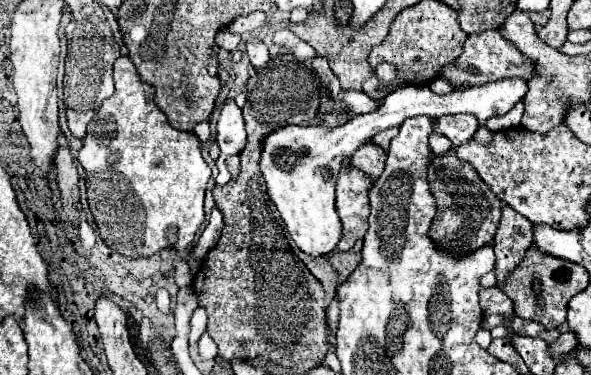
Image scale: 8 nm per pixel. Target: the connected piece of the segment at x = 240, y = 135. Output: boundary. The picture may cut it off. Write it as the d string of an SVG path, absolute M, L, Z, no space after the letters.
M228 102L218 118L216 126L216 142L220 148L218 160L226 160L232 154L240 154L246 142L246 130L244 130L244 120L242 120L242 110Z

